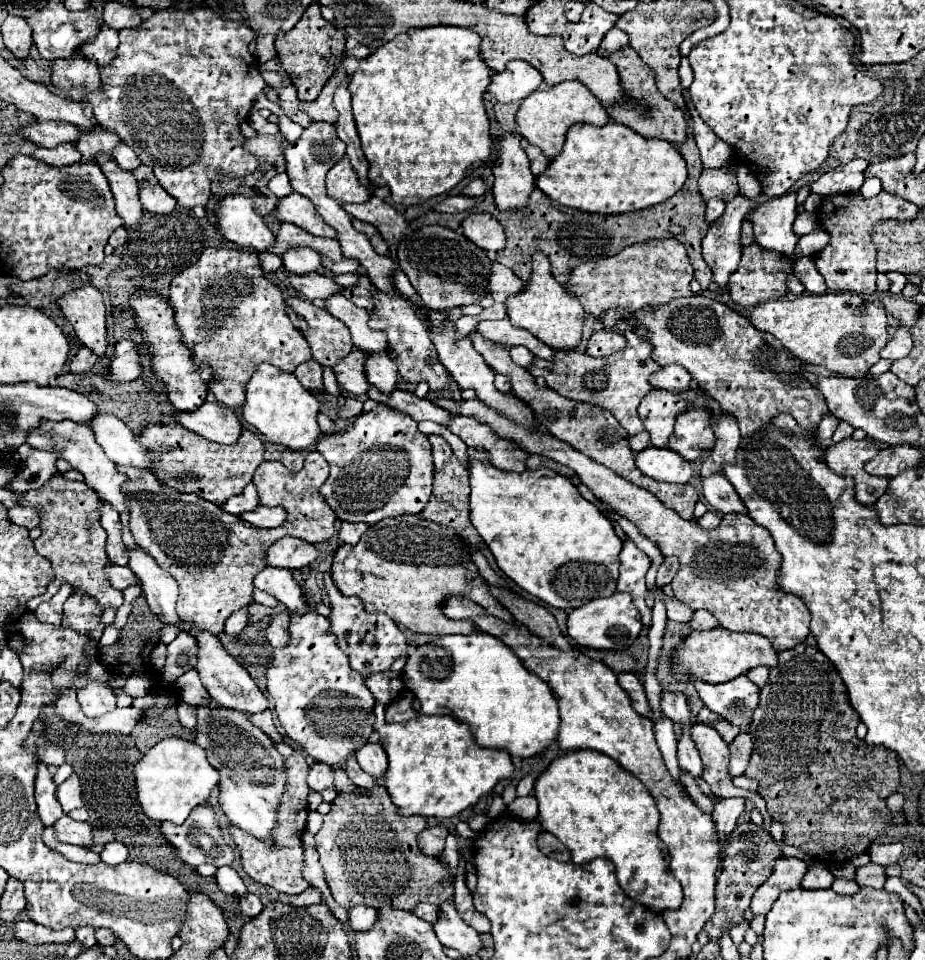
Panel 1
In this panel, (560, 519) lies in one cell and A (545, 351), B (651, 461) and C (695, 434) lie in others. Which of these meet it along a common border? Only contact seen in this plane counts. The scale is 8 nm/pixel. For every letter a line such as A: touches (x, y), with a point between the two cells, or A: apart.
A: apart
B: apart
C: apart

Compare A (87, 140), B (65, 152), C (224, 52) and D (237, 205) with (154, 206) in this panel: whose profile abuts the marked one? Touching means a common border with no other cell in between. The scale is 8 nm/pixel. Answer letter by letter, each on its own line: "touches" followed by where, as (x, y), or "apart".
A: apart
B: apart
C: touches (168, 193)
D: apart

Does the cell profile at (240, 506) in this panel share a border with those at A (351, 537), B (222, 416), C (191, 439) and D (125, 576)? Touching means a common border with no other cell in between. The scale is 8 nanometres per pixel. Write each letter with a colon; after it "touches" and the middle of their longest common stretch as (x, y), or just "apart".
A: apart
B: apart
C: touches (237, 494)
D: apart

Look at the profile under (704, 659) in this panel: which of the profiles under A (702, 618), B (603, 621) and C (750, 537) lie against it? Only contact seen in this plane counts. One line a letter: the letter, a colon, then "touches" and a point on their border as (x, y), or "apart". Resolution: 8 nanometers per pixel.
A: touches (706, 630)
B: apart
C: touches (752, 632)

